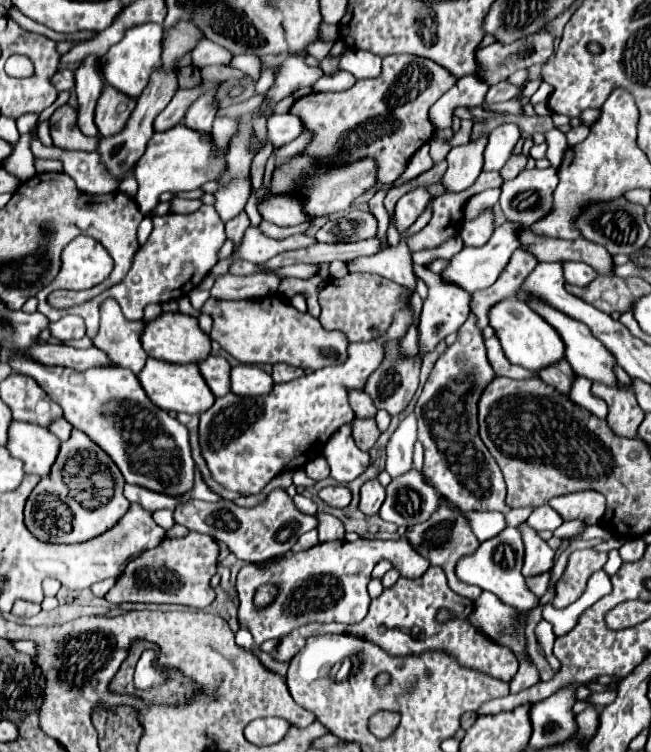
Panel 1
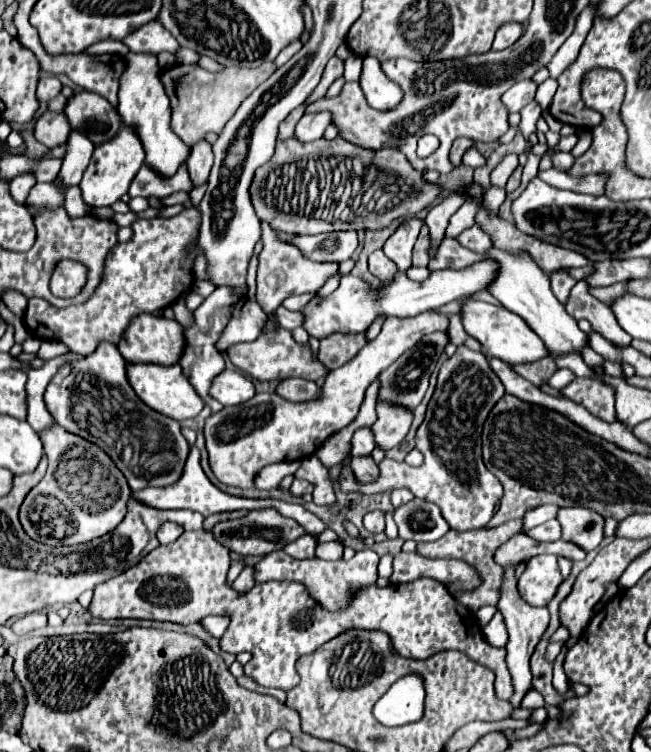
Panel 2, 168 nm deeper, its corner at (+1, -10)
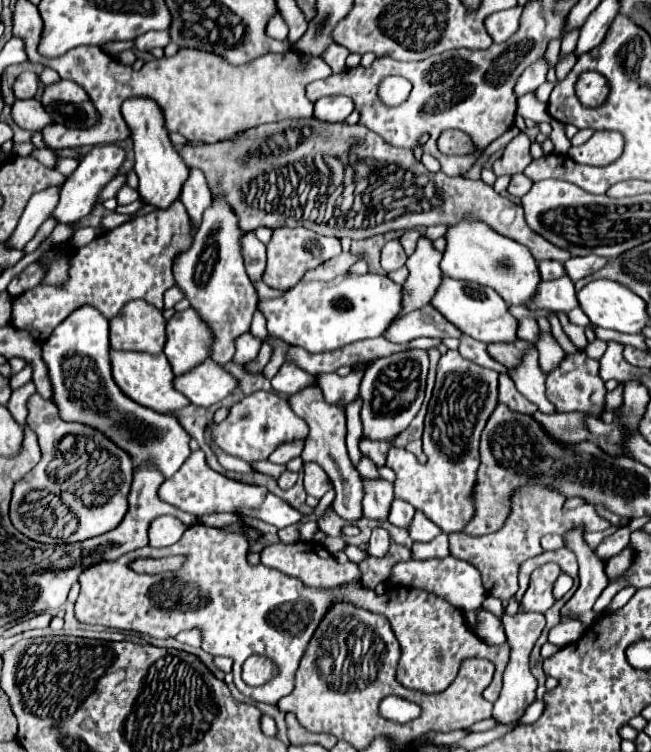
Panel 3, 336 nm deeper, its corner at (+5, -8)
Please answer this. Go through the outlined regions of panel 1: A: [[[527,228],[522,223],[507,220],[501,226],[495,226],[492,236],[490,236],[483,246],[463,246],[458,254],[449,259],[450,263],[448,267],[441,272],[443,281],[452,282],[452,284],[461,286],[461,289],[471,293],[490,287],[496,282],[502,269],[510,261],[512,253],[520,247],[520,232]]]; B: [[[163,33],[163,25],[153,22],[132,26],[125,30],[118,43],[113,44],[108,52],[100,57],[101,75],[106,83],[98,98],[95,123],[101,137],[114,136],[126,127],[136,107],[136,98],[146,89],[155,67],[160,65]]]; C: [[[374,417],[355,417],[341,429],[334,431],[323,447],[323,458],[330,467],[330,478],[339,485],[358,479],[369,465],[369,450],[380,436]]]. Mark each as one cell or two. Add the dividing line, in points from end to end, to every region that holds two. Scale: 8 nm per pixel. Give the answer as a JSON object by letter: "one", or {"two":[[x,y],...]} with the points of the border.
{"A":"one","B":{"two":[[106,83],[121,91],[135,98]]},"C":{"two":[[349,423],[353,441],[362,450],[368,452]]}}

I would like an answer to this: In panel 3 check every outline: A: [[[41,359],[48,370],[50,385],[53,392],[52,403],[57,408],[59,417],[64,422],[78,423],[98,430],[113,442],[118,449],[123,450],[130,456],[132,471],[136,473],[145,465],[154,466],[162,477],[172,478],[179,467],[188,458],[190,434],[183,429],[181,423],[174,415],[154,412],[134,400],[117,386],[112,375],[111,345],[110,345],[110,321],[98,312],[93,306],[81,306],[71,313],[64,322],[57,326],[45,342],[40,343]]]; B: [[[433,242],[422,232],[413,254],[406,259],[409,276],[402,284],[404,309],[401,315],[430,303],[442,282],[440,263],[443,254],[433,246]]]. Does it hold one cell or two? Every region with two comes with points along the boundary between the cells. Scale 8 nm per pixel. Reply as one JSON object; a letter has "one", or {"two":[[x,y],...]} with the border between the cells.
{"A":"one","B":"one"}

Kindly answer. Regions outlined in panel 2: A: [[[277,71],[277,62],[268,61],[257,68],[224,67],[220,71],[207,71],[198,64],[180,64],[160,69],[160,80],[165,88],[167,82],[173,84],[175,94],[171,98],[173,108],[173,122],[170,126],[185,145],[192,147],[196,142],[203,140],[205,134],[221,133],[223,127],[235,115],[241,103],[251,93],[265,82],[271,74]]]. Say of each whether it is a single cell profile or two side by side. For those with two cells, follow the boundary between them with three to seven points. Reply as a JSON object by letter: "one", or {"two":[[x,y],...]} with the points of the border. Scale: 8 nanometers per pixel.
{"A":"one"}

